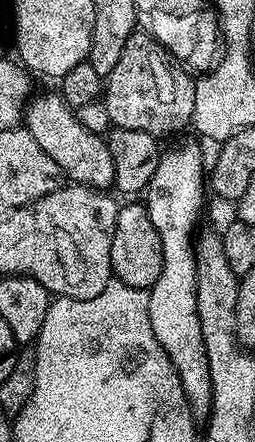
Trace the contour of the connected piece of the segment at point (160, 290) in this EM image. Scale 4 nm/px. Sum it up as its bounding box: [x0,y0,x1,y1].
[146,145,212,419]

